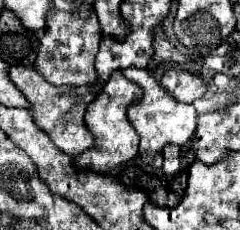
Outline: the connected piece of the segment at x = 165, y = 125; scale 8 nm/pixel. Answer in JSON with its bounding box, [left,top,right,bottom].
[122,67,196,163]

